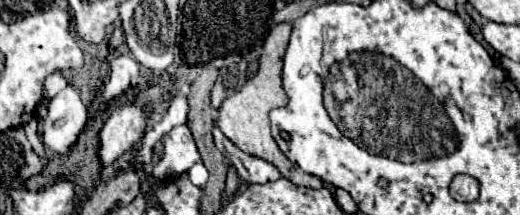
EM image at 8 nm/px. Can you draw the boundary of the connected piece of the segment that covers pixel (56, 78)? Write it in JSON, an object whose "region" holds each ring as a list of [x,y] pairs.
{"region":[[[53,72],[51,76],[45,78],[45,84],[43,84],[43,96],[45,96],[47,100],[51,100],[51,98],[53,98],[57,92],[61,92],[65,86],[67,86],[67,82],[65,82],[63,74],[61,74],[61,72]]]}

